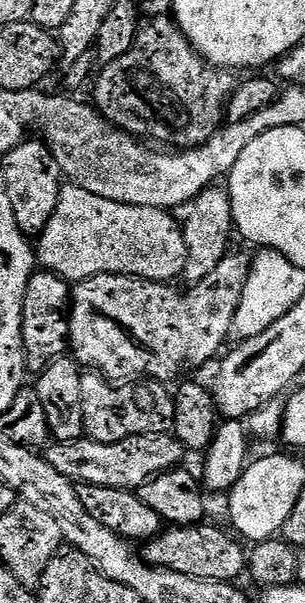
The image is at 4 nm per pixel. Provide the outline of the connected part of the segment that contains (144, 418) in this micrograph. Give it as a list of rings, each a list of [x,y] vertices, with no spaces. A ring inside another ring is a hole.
[[[82,374],[85,435],[96,443],[114,443],[127,437],[166,434],[173,425],[175,405],[174,392],[165,387],[168,386],[161,381],[129,381],[124,385],[114,385],[103,375]]]

